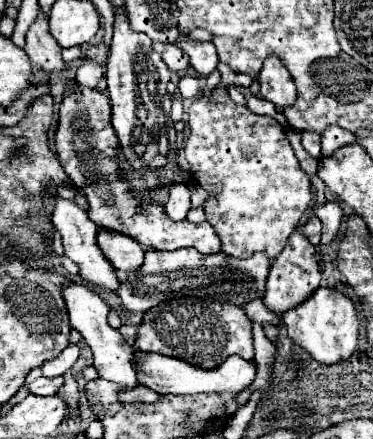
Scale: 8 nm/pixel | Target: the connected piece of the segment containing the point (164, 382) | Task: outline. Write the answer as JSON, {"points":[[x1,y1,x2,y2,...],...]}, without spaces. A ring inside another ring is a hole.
{"points":[[136,352,136,374,140,378,138,384,142,384,142,386,146,386,158,394,186,396,186,394,200,394,200,392,238,392,238,390,244,390,254,382,256,366,254,366,254,362,248,362,240,356,230,356,216,370,200,370,196,366,190,366,184,360,178,360,178,358,160,356,154,352,140,356]]}

